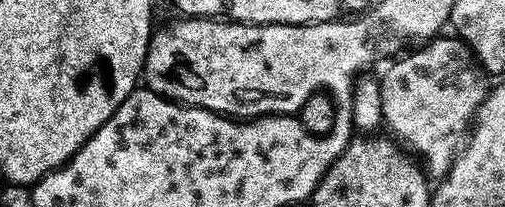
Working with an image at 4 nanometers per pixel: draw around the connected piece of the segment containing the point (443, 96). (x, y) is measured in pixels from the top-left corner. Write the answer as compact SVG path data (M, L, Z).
M436 37L416 46L419 48L412 55L395 62L380 78L382 115L386 128L391 129L390 134L418 160L423 170L435 181L442 179L450 169L473 122L475 108L482 103L489 90L488 76L471 48L458 37L443 38Z

